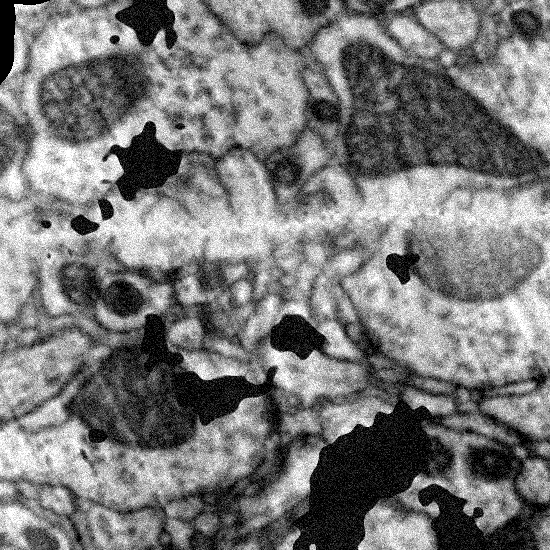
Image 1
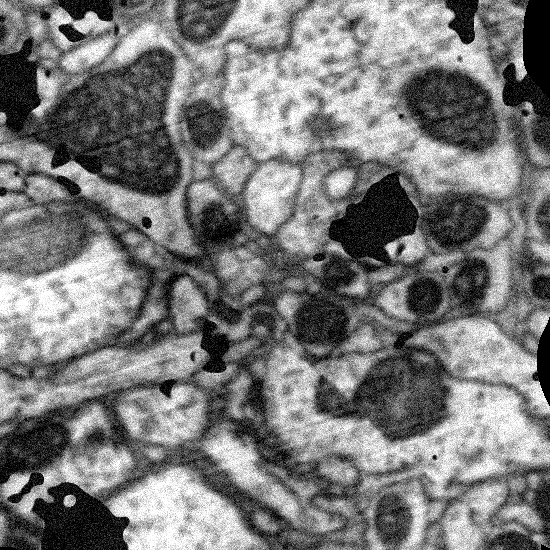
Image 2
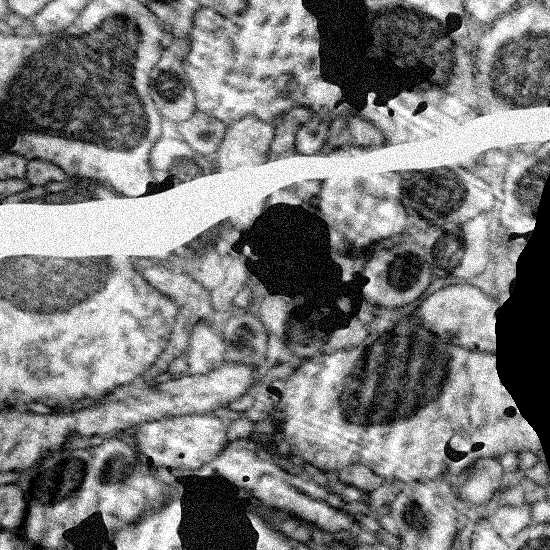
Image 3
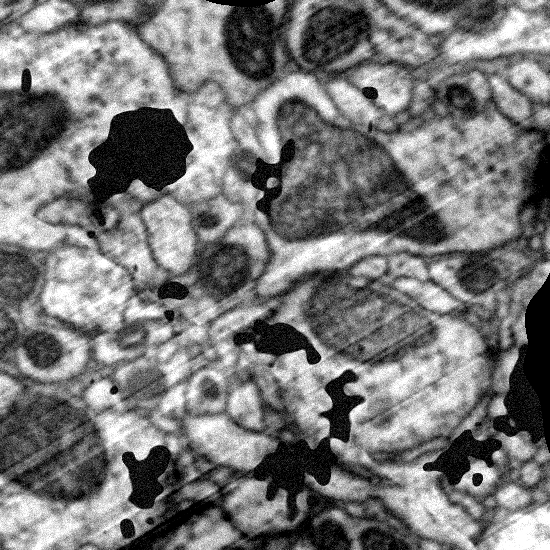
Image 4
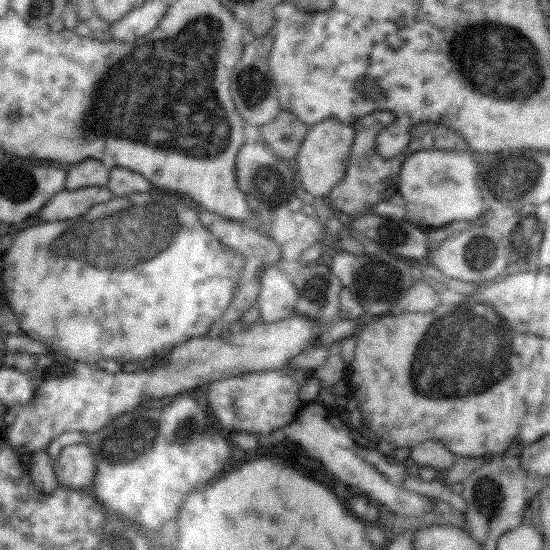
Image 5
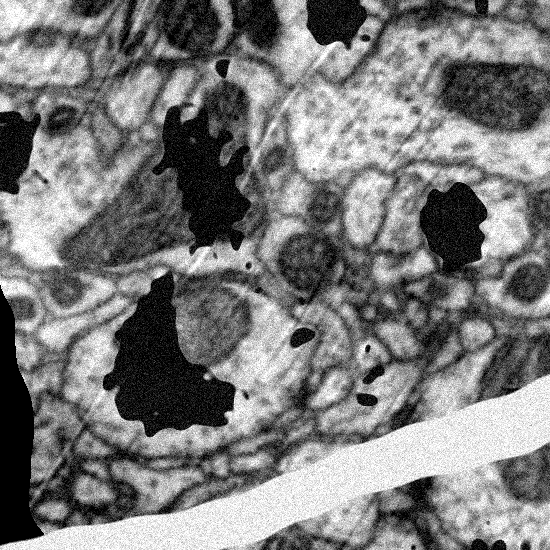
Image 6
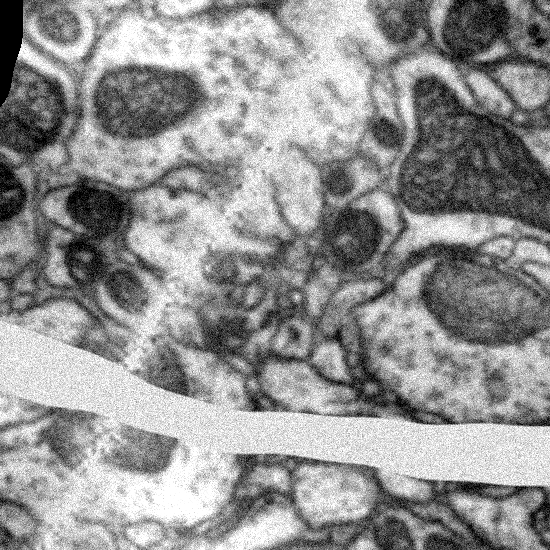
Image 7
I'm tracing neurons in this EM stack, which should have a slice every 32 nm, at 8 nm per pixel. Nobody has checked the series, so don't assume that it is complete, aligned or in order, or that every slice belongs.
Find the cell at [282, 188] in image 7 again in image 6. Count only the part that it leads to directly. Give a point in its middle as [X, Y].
[365, 199]

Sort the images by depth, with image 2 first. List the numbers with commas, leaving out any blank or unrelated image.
2, 5, 3, 4, 7, 1, 6

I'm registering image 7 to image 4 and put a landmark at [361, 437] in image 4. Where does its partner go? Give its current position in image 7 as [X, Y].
[474, 411]

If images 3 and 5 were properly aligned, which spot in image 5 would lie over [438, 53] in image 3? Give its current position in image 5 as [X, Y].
[521, 63]

